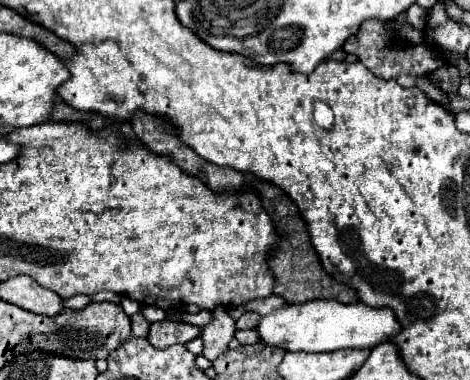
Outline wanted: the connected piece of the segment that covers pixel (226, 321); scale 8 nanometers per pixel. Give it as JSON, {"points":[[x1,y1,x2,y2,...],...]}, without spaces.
{"points":[[225,308,213,310,215,320,201,328,201,340,203,340,203,356,207,360,215,360,219,354,223,354,229,346,229,342,235,336,235,322,227,314]]}

